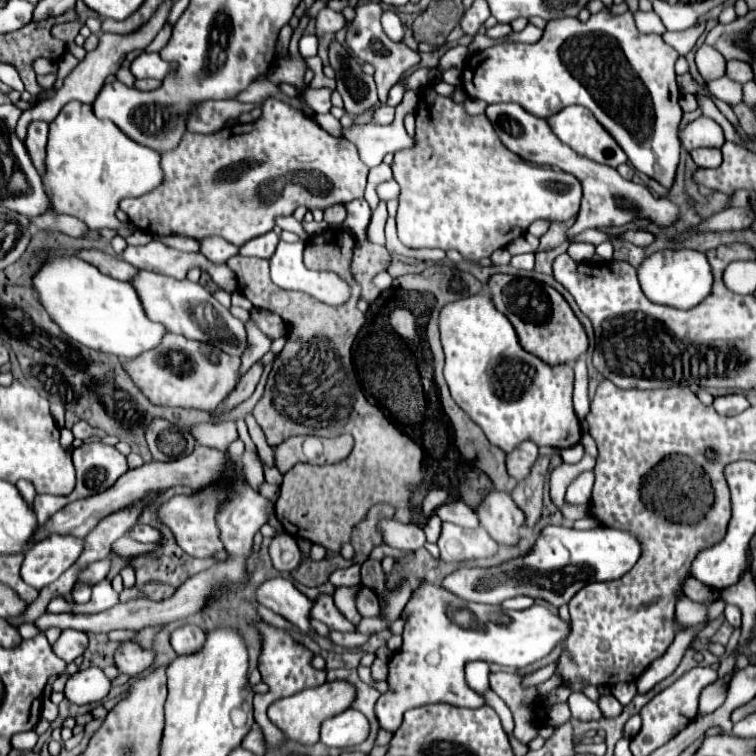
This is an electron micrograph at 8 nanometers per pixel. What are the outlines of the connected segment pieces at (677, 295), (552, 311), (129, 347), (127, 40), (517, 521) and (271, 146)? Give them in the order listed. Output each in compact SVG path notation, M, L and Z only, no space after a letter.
M664 249L646 257L644 263L638 267L638 279L640 279L644 295L650 297L650 301L678 307L678 309L692 309L694 305L700 305L704 297L710 295L710 289L714 283L706 255L700 251L690 251L690 249L680 249L680 251Z
M492 275L490 291L494 305L502 311L516 329L520 345L550 365L574 363L588 349L588 335L566 303L566 299L550 285L514 275Z
M80 257L50 259L34 277L34 287L40 303L60 329L90 349L110 353L120 359L134 359L140 353L158 347L162 337L168 333L164 325L146 319L138 293L130 283L102 275L94 265Z
M164 1L162 7L158 9L158 13L156 13L156 15L148 21L148 25L142 27L138 33L132 33L132 35L112 35L112 33L100 35L98 47L96 47L94 51L86 53L86 57L70 71L70 75L64 79L64 83L62 83L62 87L56 91L56 95L54 95L52 99L38 101L36 107L32 107L32 109L28 109L28 111L22 113L22 117L20 117L20 121L18 121L18 129L16 129L18 137L20 137L22 141L26 139L26 129L28 129L28 125L30 125L32 121L46 121L46 123L54 121L54 117L60 113L60 109L62 109L68 101L92 103L92 101L96 99L98 91L102 89L106 77L108 77L108 75L114 75L114 73L120 69L120 65L122 65L126 53L130 53L130 51L134 51L134 49L138 49L138 47L144 49L144 47L156 37L156 33L164 27L164 21L166 21L166 15L168 15L170 7L172 7L172 3L170 3L170 1Z
M492 491L476 509L480 525L498 541L500 545L518 545L520 527L524 525L524 513L514 505L512 497L502 491Z
M266 99L262 115L248 125L236 123L224 127L212 135L184 133L176 149L162 153L162 169L166 173L164 183L144 197L122 199L120 209L128 215L136 229L152 235L188 235L202 239L210 235L224 237L234 245L272 231L274 219L280 215L292 215L296 207L328 209L332 205L346 205L364 197L368 167L362 163L354 143L346 139L334 139L314 119L280 99Z

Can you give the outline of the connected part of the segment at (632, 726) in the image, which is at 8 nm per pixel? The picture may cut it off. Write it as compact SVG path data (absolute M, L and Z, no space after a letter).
M639 715L632 716L624 726L624 735L623 737L632 738L634 737L641 729L642 720Z

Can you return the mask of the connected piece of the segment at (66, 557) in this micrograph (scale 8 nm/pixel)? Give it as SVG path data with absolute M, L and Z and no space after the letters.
M52 533L32 545L22 563L22 579L34 589L44 589L70 569L82 555L84 541L72 535Z

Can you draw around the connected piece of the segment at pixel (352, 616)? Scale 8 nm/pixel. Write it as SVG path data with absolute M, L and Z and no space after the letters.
M342 587L342 589L336 589L336 593L334 593L334 603L336 603L336 607L338 607L338 609L342 611L342 615L344 615L350 623L354 623L354 625L358 625L358 623L362 621L360 613L358 613L358 609L356 609L358 589L360 589L360 587Z

